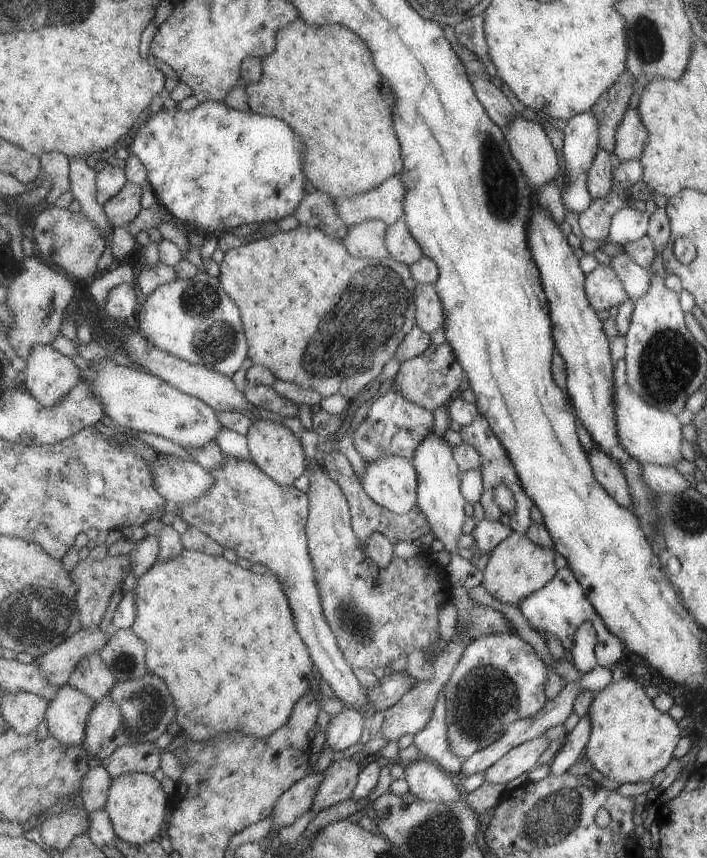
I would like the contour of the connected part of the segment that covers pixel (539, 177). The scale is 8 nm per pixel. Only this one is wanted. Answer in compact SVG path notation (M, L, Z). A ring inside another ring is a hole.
M517 114L507 121L503 133L512 155L533 190L554 181L558 171L557 156L540 121L531 121Z

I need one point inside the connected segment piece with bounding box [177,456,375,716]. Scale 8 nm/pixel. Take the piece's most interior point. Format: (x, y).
(263, 521)

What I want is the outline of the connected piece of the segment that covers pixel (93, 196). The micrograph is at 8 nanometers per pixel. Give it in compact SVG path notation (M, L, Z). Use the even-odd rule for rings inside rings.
M85 156L73 157L70 166L70 179L72 180L72 190L74 198L79 200L82 211L104 232L113 231L110 218L105 212L104 206L97 200L97 177Z

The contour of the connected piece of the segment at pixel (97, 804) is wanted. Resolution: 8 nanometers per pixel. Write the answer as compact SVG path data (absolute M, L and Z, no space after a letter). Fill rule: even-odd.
M103 764L84 777L81 798L89 814L106 808L113 778Z

